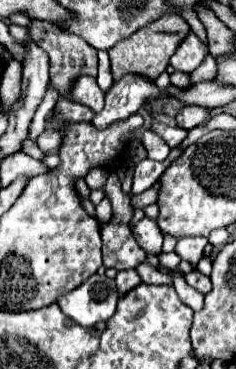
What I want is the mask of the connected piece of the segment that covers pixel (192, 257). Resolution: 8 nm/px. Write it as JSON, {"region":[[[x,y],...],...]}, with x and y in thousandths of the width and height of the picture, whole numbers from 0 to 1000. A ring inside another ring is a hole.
{"region":[[[780,642],[746,659],[746,686],[763,691],[763,702],[797,707],[831,729],[839,707],[856,702],[856,680],[873,659],[881,659],[873,642]]]}

